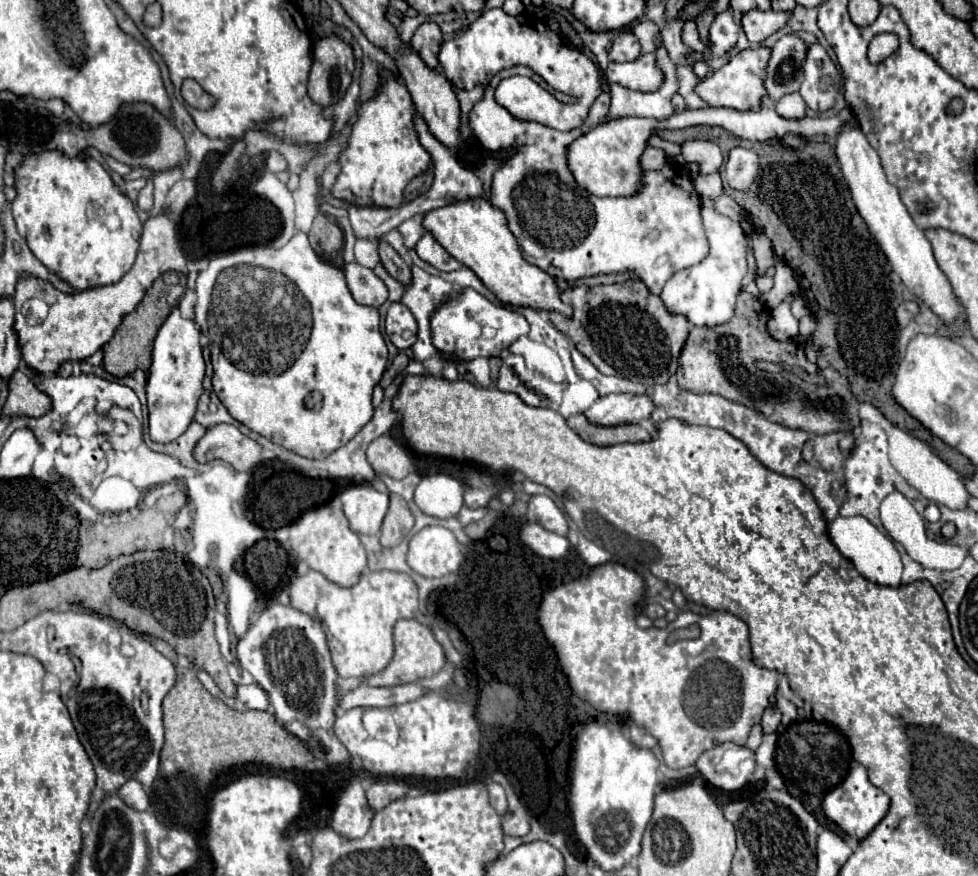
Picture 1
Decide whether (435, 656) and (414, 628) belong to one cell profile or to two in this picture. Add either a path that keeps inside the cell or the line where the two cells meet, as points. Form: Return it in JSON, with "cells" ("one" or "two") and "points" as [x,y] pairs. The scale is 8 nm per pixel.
{"cells":"one","points":[[418,638]]}

